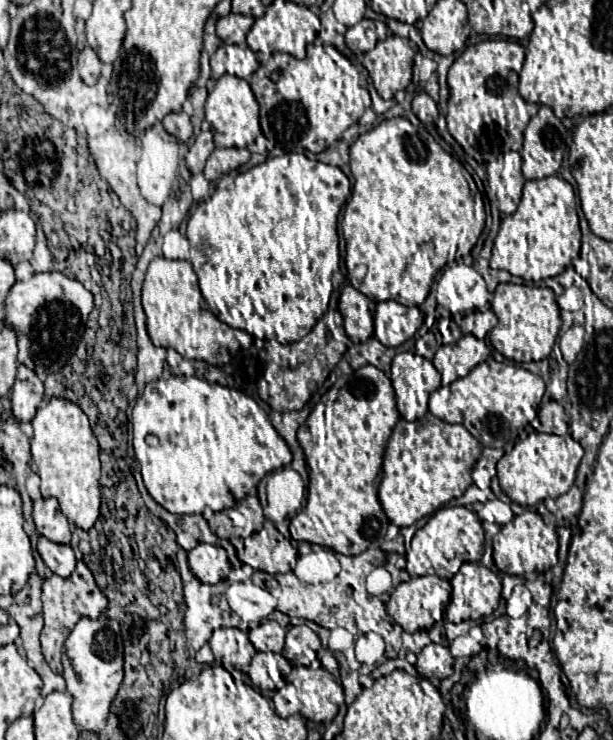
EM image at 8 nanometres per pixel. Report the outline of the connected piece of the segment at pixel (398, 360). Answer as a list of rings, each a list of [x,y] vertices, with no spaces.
[[[403,352],[393,358],[391,382],[401,416],[413,422],[427,414],[429,394],[441,386],[441,376],[432,361],[413,352]]]

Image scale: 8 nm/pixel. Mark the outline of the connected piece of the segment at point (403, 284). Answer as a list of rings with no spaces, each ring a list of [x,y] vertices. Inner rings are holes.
[[[407,118],[383,120],[377,128],[361,134],[349,148],[349,164],[355,184],[341,222],[347,242],[347,270],[351,272],[357,264],[367,266],[359,292],[375,302],[395,300],[405,306],[423,304],[435,274],[449,261],[470,254],[477,244],[486,219],[483,194],[461,162],[447,154],[429,132],[419,132]]]

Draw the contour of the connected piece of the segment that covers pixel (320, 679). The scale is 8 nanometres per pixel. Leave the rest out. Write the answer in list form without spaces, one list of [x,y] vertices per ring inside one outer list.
[[[303,665],[293,666],[290,674],[286,676],[285,690],[277,690],[273,694],[274,708],[278,716],[288,718],[295,713],[301,713],[307,720],[313,722],[331,722],[339,706],[345,702],[343,686],[333,680],[333,676],[323,668],[311,668]]]

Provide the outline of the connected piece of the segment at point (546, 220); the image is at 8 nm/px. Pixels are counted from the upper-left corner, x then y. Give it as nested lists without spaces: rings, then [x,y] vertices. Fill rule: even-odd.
[[[561,176],[527,180],[517,210],[501,220],[492,248],[491,268],[507,270],[525,282],[541,282],[561,274],[581,248],[581,230],[573,186]]]

